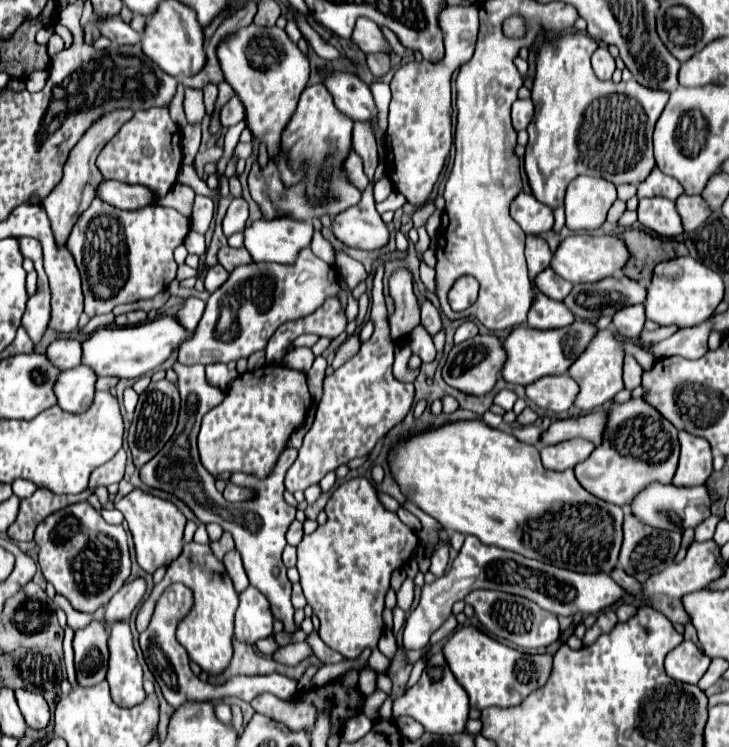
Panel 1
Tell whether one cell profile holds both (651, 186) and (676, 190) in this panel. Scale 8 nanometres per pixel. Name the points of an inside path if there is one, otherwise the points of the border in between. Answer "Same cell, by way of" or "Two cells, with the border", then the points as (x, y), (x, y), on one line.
Same cell, by way of (663, 185)

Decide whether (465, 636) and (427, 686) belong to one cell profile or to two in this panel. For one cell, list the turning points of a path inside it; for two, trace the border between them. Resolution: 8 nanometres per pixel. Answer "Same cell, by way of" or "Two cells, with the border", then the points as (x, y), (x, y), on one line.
Two cells, with the border (442, 652), (456, 681), (468, 693), (471, 708)

